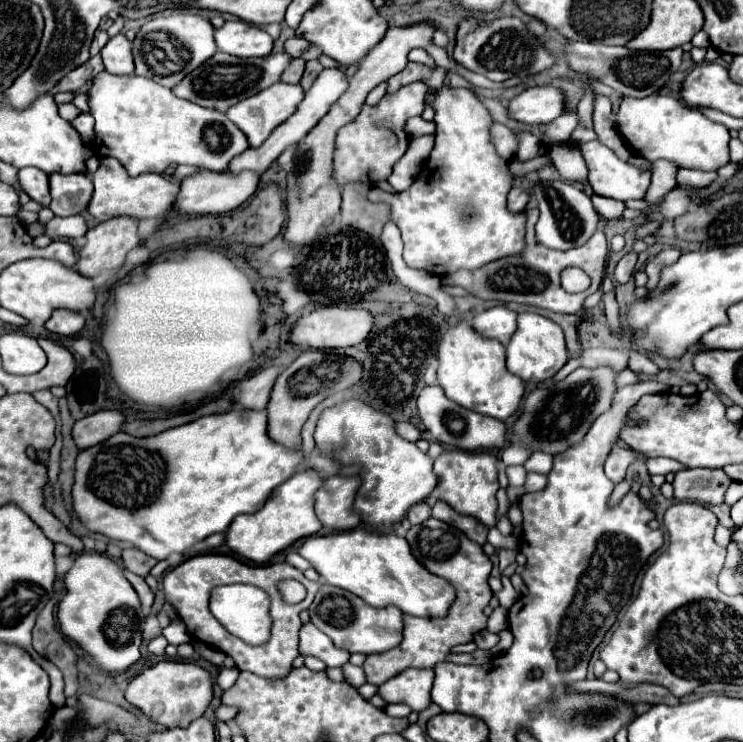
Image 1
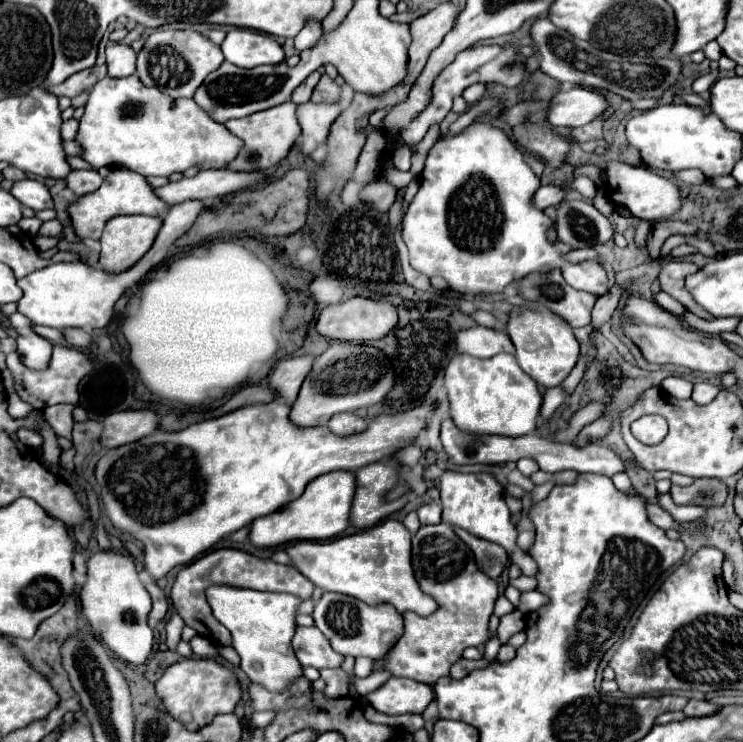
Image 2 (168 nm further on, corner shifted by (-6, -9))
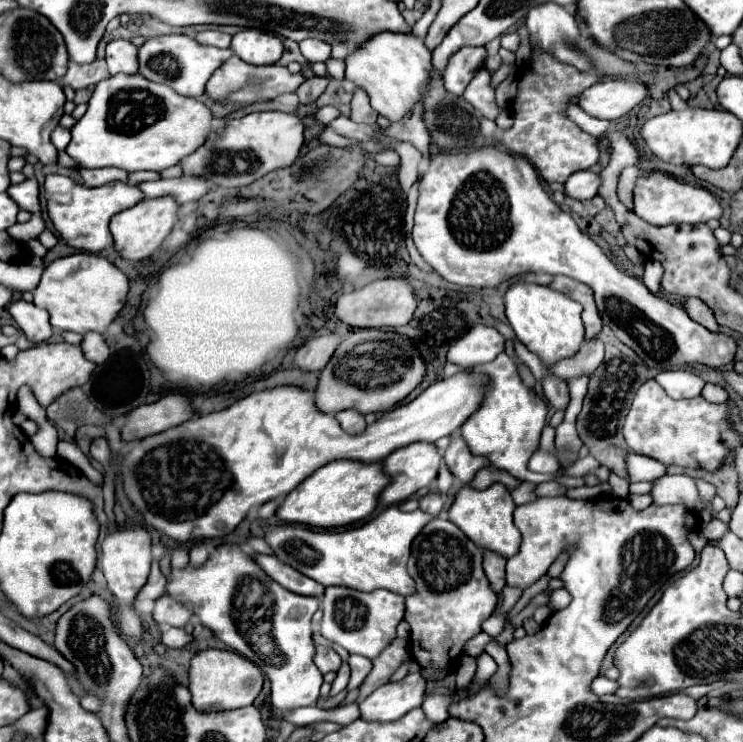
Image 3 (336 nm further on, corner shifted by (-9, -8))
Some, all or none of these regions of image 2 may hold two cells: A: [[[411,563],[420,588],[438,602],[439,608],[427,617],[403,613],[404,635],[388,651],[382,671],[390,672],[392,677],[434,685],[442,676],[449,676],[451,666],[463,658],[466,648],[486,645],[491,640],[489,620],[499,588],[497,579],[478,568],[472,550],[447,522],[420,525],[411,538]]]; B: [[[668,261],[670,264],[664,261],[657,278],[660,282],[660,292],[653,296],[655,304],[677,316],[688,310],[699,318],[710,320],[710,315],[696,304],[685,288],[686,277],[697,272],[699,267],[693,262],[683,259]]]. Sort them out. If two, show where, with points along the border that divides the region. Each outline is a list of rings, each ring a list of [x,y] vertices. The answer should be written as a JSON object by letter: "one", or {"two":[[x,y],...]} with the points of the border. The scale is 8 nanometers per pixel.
{"A":"one","B":{"two":[[660,291],[665,291],[686,309]]}}

